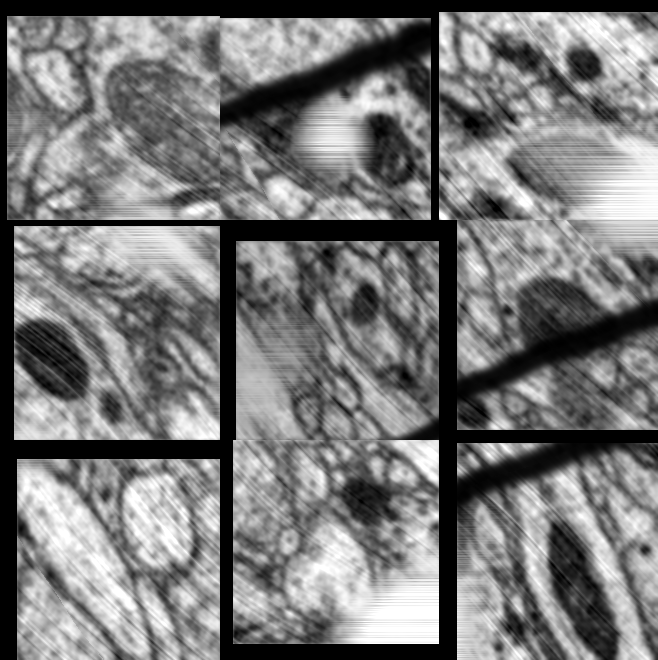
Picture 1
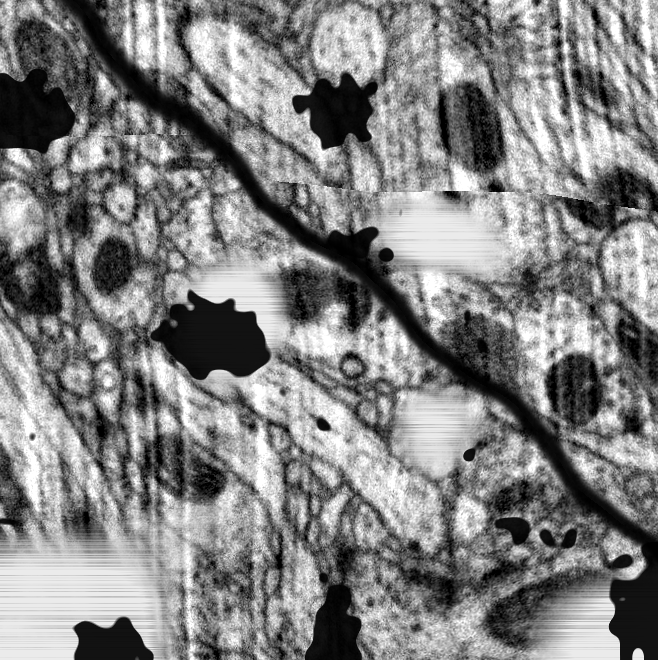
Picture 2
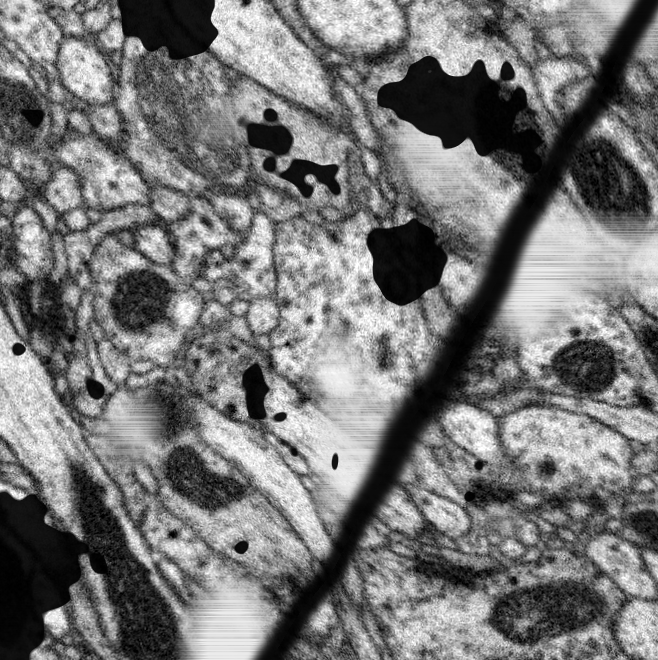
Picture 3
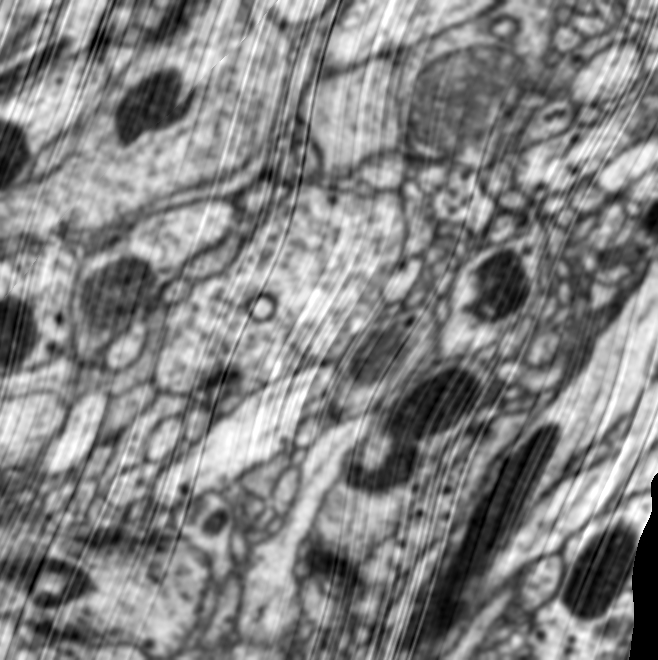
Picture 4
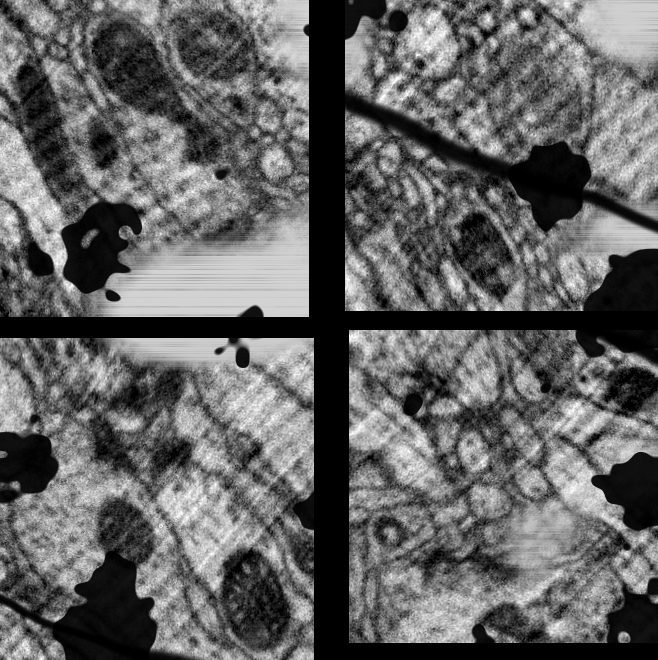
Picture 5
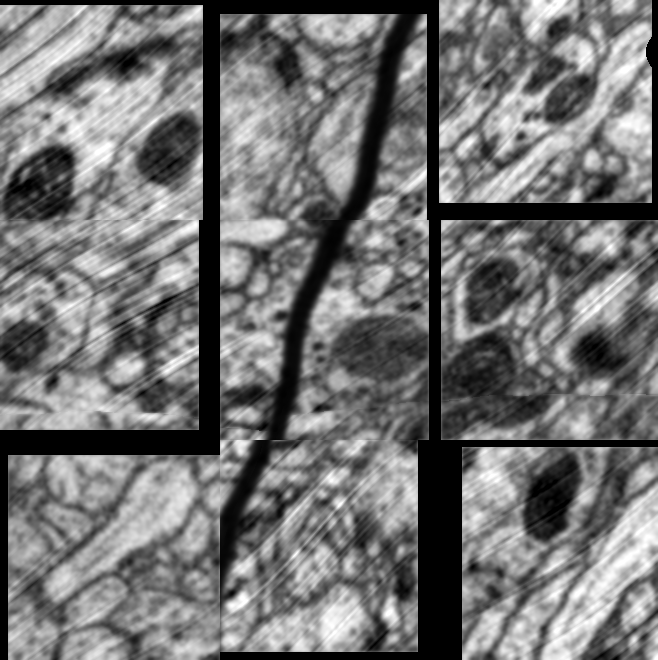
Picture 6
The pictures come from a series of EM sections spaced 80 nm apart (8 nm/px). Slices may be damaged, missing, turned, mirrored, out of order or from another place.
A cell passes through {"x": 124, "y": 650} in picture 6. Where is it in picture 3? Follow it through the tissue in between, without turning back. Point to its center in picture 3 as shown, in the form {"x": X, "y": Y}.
{"x": 648, "y": 636}

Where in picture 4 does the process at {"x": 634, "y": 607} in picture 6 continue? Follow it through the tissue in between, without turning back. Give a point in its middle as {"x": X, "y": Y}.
{"x": 539, "y": 583}

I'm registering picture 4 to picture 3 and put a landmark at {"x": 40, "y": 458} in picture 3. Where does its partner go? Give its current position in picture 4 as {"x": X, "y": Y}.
{"x": 582, "y": 437}

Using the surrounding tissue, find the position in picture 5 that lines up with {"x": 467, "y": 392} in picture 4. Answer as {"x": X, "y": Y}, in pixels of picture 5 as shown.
{"x": 106, "y": 47}

